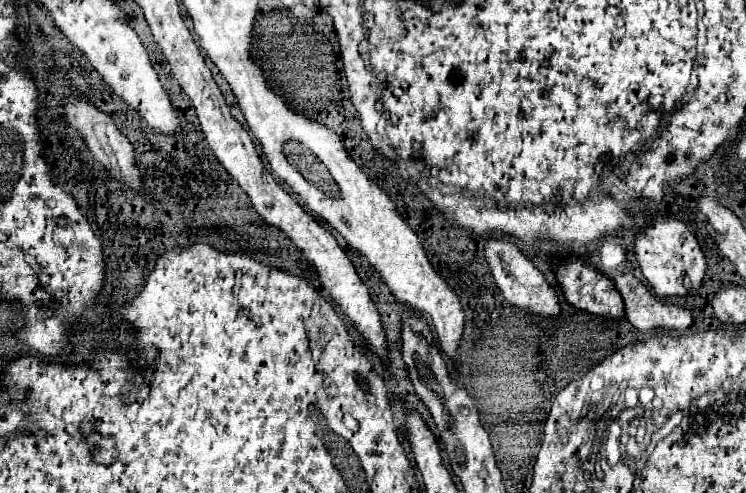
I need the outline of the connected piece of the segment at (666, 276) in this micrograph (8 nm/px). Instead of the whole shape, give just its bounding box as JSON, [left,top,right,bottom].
[634,216,706,298]

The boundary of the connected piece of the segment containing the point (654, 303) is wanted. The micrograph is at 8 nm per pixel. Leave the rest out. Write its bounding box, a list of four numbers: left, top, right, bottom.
[610,274,692,332]

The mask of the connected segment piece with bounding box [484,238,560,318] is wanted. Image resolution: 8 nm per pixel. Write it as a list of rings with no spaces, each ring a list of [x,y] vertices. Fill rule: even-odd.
[[[486,238],[484,240],[484,258],[490,266],[492,278],[496,280],[498,288],[502,290],[504,298],[510,304],[524,308],[524,310],[530,310],[534,314],[540,314],[544,318],[556,316],[560,312],[558,296],[556,296],[554,288],[546,282],[542,272],[522,254],[522,250],[514,242],[508,242],[504,238]]]

